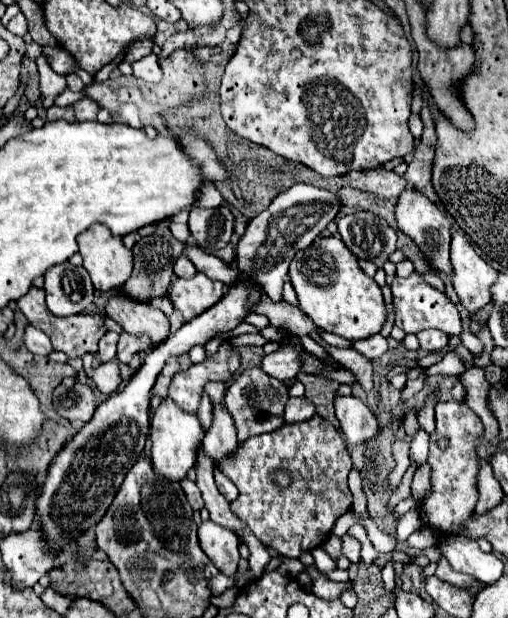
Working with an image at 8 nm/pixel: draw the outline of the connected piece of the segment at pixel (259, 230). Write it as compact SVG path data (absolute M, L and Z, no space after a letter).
M297 183L289 191L277 195L273 203L247 225L247 231L241 237L235 253L239 271L255 279L273 301L281 301L281 291L291 259L297 251L309 247L335 219L335 205L341 205L337 193L307 183Z

